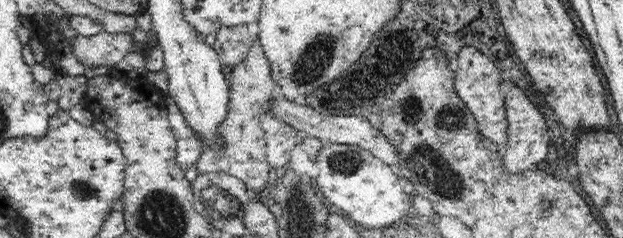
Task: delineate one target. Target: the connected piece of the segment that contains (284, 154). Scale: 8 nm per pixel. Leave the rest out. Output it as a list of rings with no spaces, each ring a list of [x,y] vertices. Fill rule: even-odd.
[[[263,113],[260,126],[266,141],[266,159],[271,169],[283,168],[290,164],[290,153],[297,145],[297,131],[291,126]]]

